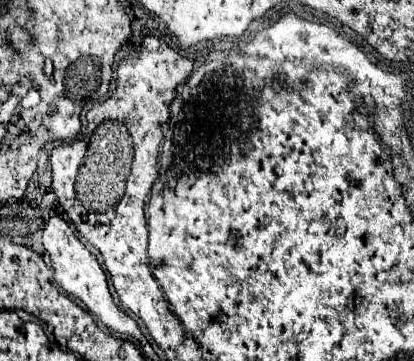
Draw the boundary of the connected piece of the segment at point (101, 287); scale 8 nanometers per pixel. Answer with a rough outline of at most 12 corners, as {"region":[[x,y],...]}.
{"region":[[50,217],[42,243],[56,283],[114,333],[136,325],[110,295],[72,225]]}

